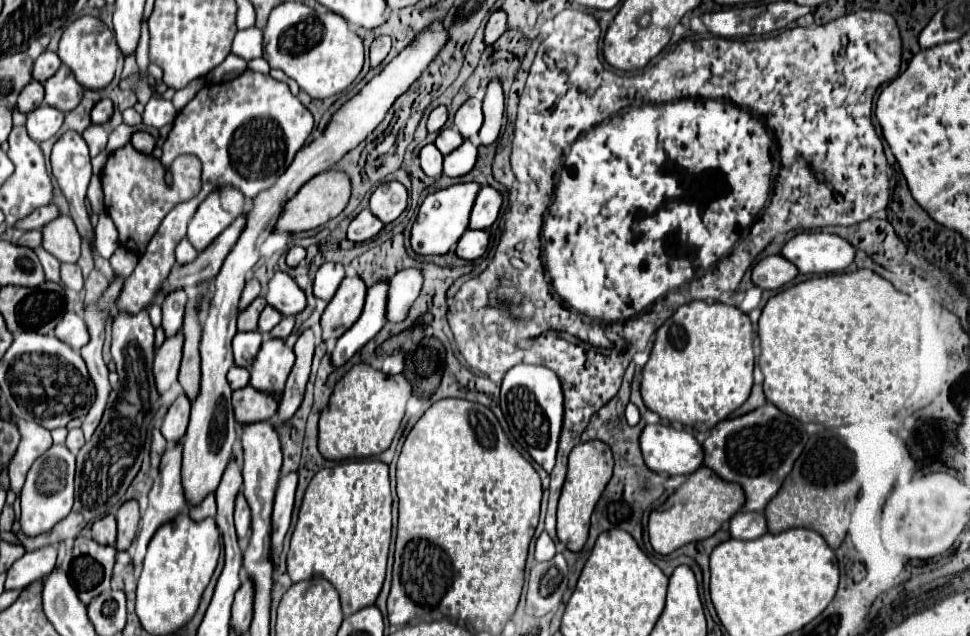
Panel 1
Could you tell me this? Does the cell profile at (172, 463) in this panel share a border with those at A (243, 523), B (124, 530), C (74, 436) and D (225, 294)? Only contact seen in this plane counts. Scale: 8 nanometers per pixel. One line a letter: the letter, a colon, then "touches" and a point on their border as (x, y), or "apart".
A: apart
B: touches (138, 531)
C: apart
D: touches (181, 473)

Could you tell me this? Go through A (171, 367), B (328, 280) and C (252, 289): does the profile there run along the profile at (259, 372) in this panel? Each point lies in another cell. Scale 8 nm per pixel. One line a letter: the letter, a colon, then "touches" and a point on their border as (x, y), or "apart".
A: apart
B: apart
C: apart

